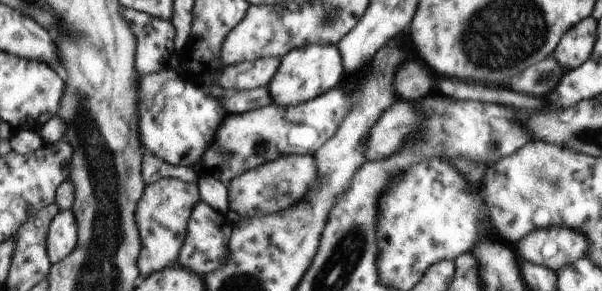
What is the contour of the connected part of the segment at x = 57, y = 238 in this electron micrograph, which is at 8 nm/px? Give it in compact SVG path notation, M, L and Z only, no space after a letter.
M71 209L61 210L49 227L48 254L50 263L61 262L77 246L77 218Z

